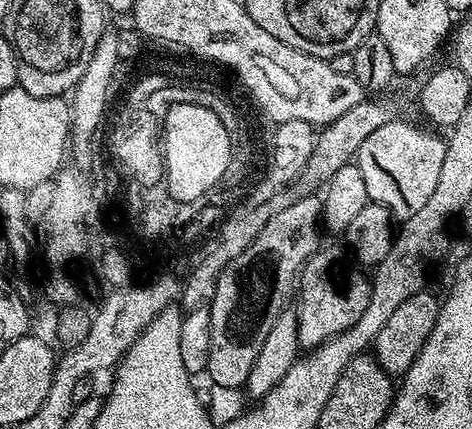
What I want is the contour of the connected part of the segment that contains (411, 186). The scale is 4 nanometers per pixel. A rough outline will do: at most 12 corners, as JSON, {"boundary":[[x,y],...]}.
{"boundary":[[394,120],[355,157],[394,212],[427,204],[446,139]]}

